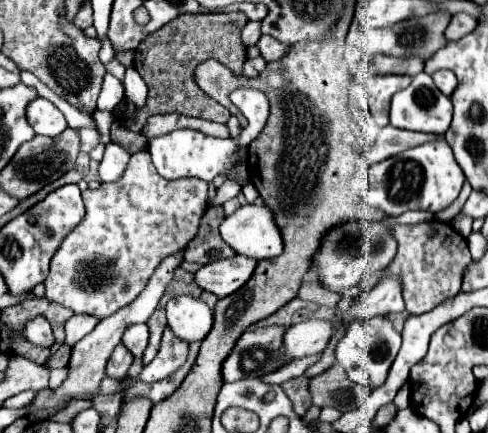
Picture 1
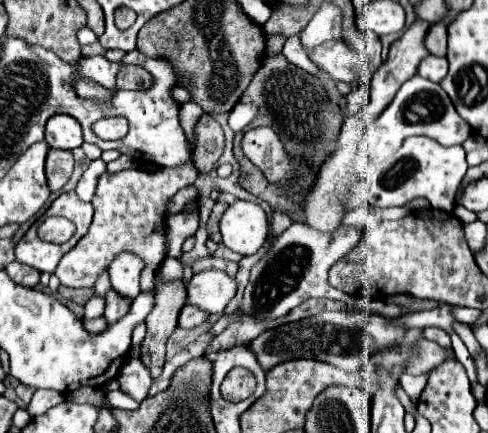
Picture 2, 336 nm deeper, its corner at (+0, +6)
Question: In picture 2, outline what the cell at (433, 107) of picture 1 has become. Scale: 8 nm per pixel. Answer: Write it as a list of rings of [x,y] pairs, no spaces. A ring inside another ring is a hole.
[[[413,76],[407,80],[399,92],[395,94],[393,102],[365,128],[359,152],[367,154],[369,160],[385,160],[383,144],[391,144],[391,154],[403,144],[409,136],[427,136],[437,140],[441,146],[455,146],[463,144],[471,134],[471,126],[457,114],[453,102],[443,92],[443,88],[431,80],[423,80],[421,76]]]

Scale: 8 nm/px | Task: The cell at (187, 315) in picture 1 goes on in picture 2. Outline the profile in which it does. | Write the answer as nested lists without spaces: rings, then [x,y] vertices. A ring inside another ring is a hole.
[[[203,270],[187,282],[187,302],[209,314],[223,314],[235,294],[237,280],[223,270]]]

